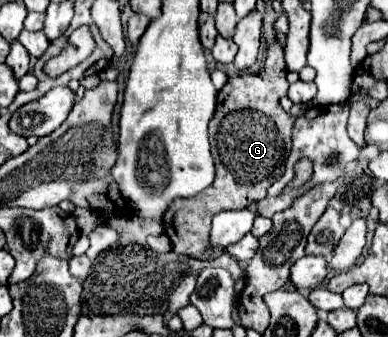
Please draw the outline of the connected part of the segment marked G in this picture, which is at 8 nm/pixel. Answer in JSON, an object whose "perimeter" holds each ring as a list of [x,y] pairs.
{"perimeter":[[[272,43],[266,53],[266,67],[258,75],[234,75],[230,81],[218,91],[218,107],[216,113],[210,121],[208,133],[210,133],[210,143],[212,143],[212,155],[214,155],[214,165],[216,165],[216,179],[214,183],[198,193],[196,197],[190,199],[176,199],[170,209],[164,214],[164,233],[168,234],[172,251],[178,255],[186,255],[194,259],[216,259],[224,253],[222,247],[212,247],[210,243],[210,223],[212,217],[220,211],[228,209],[246,209],[250,203],[256,203],[266,197],[266,191],[270,183],[282,177],[284,173],[284,161],[288,159],[290,151],[290,131],[292,131],[292,117],[280,107],[278,99],[286,95],[288,91],[288,81],[286,81],[286,63],[284,63],[284,51],[280,43]]]}

